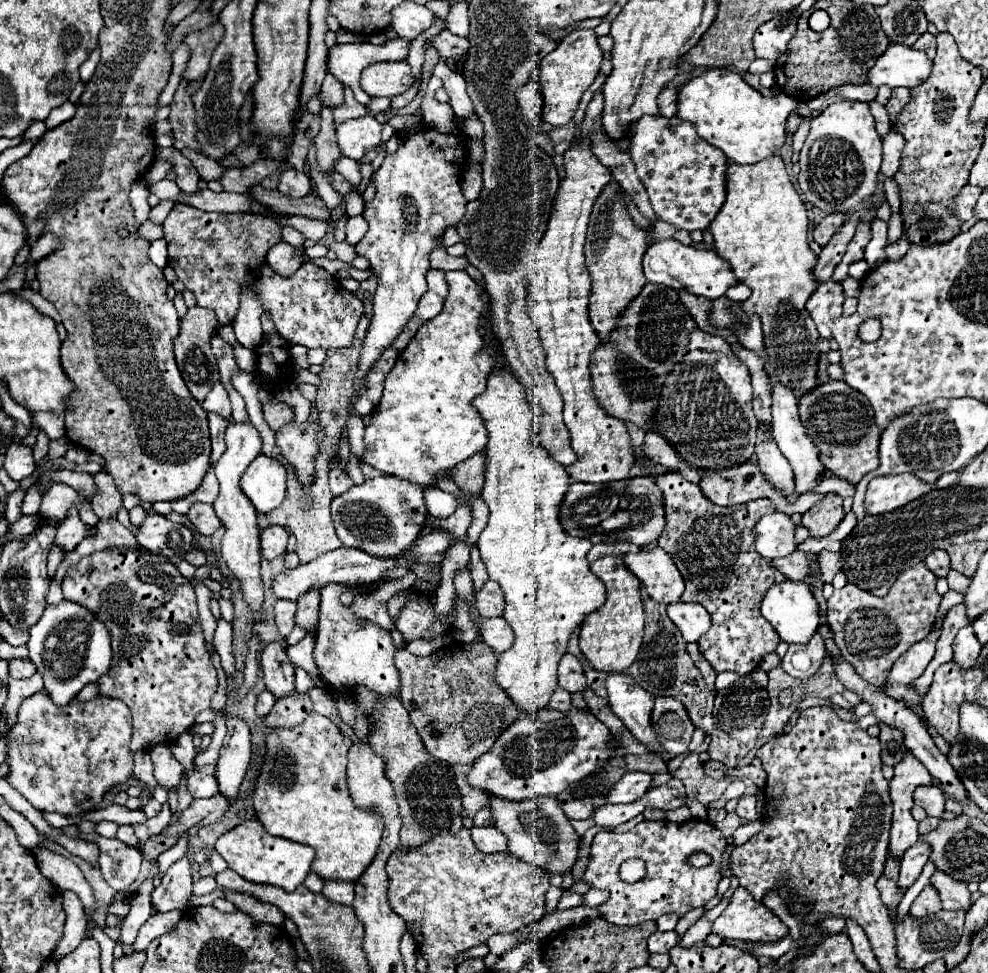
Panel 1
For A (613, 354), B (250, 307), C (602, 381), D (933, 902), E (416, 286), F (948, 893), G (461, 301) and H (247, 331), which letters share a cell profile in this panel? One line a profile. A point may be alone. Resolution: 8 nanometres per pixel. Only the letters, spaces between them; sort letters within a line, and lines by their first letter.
A C
B H
D
E
F
G

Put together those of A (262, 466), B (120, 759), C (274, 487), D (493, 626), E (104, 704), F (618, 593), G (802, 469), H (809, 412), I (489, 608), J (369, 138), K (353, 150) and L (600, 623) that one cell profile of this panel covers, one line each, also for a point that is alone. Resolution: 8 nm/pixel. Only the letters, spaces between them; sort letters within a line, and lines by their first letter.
A C
B E
D
F L
G
H
I
J K

